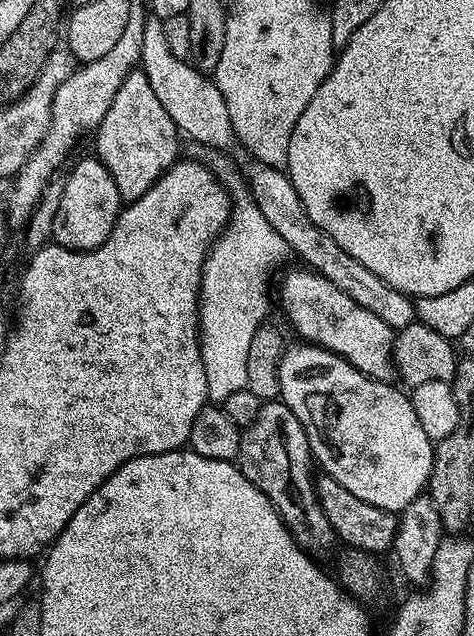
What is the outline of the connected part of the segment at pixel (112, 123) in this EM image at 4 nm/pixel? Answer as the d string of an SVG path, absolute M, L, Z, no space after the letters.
M139 67L126 75L122 87L118 87L118 95L114 95L110 111L106 111L102 123L94 130L95 137L95 156L106 167L106 171L110 171L120 192L120 200L124 203L131 203L146 195L152 184L171 165L176 164L176 152L182 142L174 119L166 115L166 107L158 103L154 87L150 87L144 70Z

